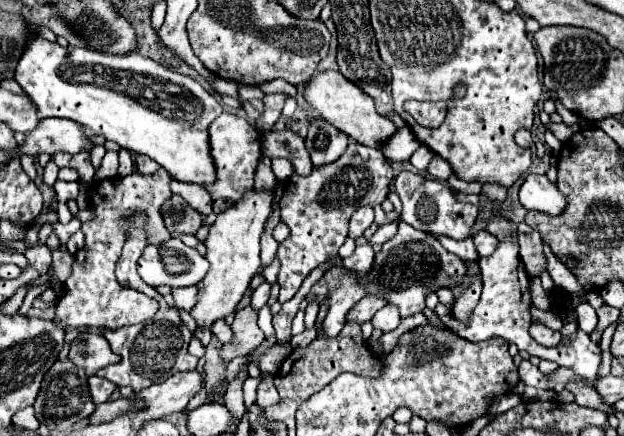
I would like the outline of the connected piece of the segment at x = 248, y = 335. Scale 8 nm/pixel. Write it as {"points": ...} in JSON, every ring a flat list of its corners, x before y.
{"points":[[250,305,236,311,234,323,230,325,234,331,234,343,222,347,222,359,230,361,238,355,246,355,264,341,264,333,256,325,256,315,258,311,252,311]]}

